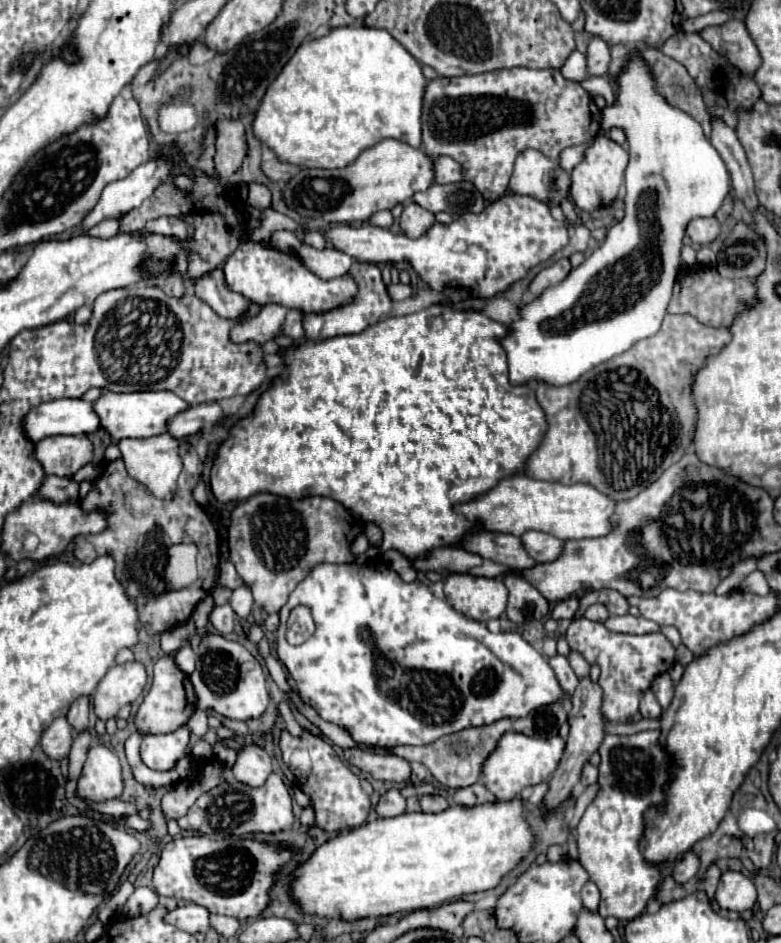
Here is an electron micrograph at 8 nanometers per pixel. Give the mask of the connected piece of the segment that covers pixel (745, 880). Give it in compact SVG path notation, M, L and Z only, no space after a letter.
M727 871L719 879L715 901L719 903L721 909L745 911L755 905L757 891L755 891L755 885L751 883L749 877L735 873L735 871Z

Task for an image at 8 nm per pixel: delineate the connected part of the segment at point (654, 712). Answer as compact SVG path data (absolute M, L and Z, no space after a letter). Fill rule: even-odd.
M647 689L645 693L643 693L643 699L641 699L641 707L639 707L639 711L641 711L641 715L647 719L647 717L659 717L661 715L661 705L657 703L657 697L653 695L653 691L651 689Z

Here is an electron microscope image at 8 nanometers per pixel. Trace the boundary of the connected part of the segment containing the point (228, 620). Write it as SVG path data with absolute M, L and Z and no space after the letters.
M217 605L211 615L209 615L209 623L221 633L221 635L227 635L233 631L233 609L231 605Z

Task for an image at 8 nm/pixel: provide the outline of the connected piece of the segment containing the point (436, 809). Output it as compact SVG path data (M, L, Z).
M423 795L421 797L421 811L423 813L441 813L447 807L449 805L447 805L445 797L441 797L441 795Z

